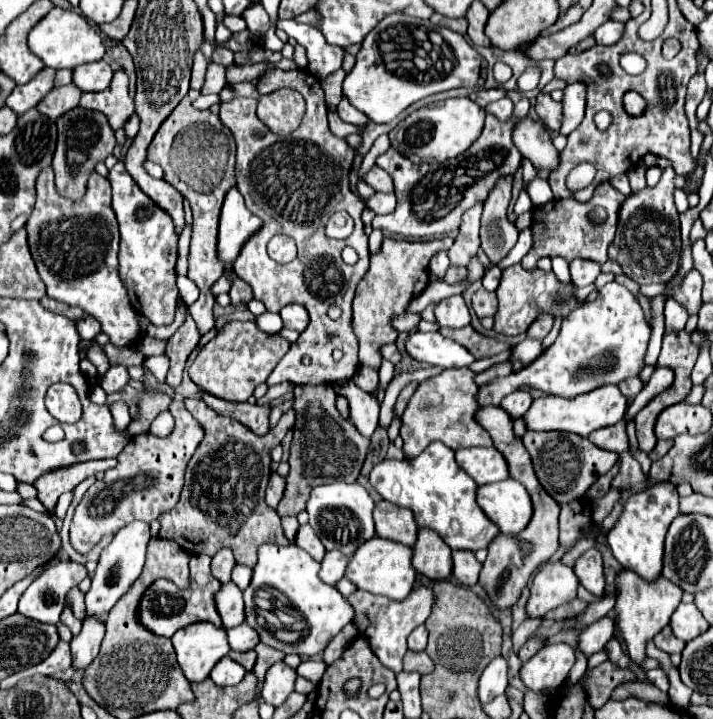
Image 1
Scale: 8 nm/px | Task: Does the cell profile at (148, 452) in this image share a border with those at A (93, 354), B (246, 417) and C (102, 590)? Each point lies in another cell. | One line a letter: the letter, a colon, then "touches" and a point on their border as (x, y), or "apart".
A: apart
B: apart
C: touches (129, 524)

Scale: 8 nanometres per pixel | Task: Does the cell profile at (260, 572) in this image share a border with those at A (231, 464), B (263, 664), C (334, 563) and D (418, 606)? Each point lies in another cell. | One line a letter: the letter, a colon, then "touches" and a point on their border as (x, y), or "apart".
A: touches (263, 544)
B: touches (273, 647)
C: touches (322, 579)
D: touches (352, 608)

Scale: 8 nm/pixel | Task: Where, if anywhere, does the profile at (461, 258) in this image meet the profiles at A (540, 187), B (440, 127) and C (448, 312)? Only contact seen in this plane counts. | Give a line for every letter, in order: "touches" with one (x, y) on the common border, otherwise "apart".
A: apart
B: apart
C: apart

